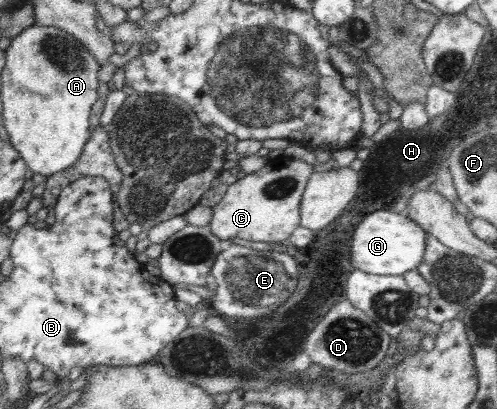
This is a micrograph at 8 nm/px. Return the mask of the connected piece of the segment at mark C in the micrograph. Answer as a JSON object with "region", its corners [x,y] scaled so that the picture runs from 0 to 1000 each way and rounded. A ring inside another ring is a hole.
{"region":[[[596,386],[541,391],[529,413],[495,428],[465,452],[443,496],[427,509],[427,572],[445,589],[499,584],[501,589],[567,592],[604,553],[604,496],[630,406]]]}

